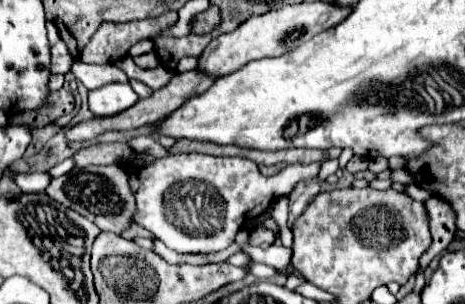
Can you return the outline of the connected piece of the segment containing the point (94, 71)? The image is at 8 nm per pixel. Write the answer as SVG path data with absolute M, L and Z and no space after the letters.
M76 61L72 65L72 73L90 89L102 87L106 83L128 83L126 73L118 65L86 65L82 61Z

